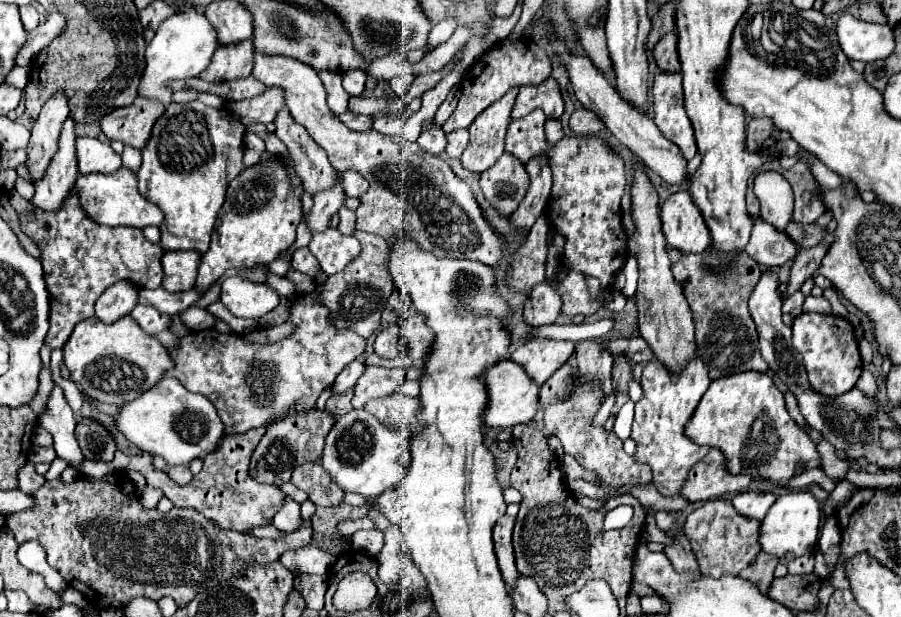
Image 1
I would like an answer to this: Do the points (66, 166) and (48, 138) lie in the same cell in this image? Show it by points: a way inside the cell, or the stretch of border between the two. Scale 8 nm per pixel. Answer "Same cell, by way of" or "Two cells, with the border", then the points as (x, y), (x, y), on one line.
Two cells, with the border (42, 179), (47, 175), (48, 167), (51, 166), (52, 159), (55, 158), (56, 153), (59, 151), (60, 133), (62, 132), (64, 123), (68, 119)

